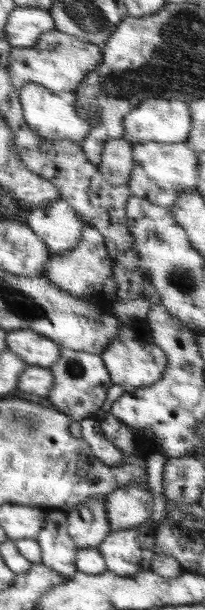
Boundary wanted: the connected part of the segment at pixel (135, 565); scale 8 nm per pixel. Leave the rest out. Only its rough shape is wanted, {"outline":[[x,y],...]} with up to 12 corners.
{"outline":[[151,520],[111,531],[98,546],[105,568],[125,578],[150,570]]}

